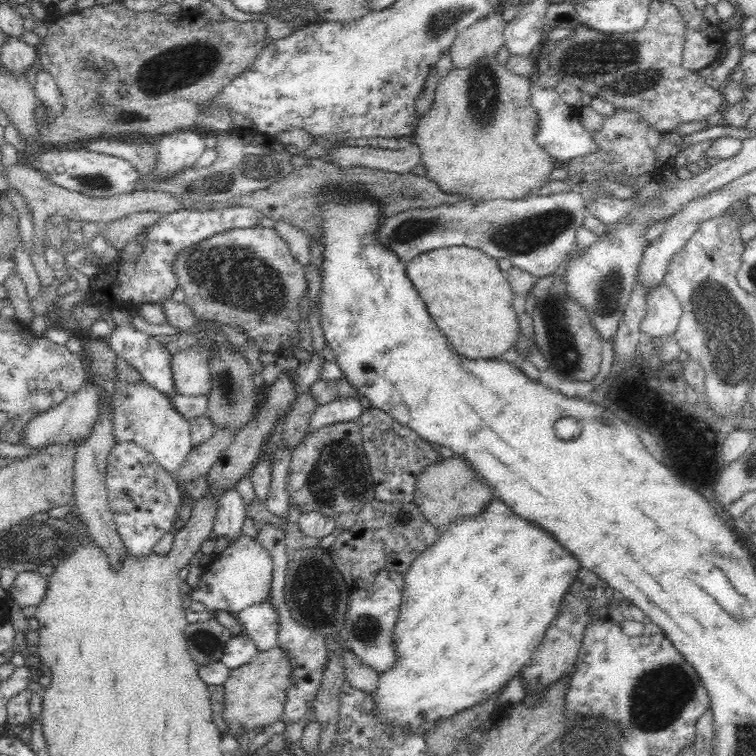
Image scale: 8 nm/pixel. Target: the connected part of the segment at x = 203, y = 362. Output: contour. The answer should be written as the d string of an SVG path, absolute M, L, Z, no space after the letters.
M196 348L179 350L172 354L171 369L179 394L206 395L212 388L208 358Z

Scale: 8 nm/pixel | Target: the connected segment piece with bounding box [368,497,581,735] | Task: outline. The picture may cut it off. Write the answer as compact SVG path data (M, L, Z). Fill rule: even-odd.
M497 497L492 500L492 503L482 512L481 516L458 518L452 522L444 533L438 535L434 545L426 548L418 558L415 558L403 574L405 583L404 590L402 590L402 602L392 633L397 659L392 668L377 674L376 688L368 692L374 701L375 717L387 726L395 726L395 728L399 726L407 732L427 735L427 732L432 730L434 726L438 726L440 722L444 722L444 720L452 718L454 714L468 710L468 708L488 700L490 696L494 696L501 687L505 687L514 676L519 674L523 666L530 662L532 653L542 642L548 625L560 610L562 598L568 592L568 587L576 578L580 567L576 557L558 545L550 533L528 523L522 519L522 516L512 513L512 510L508 509L508 506L504 505Z

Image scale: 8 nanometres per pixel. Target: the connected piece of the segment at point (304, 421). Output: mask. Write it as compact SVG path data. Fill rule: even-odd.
M309 390L296 398L293 406L285 416L281 442L287 450L294 450L306 436L308 424L314 411L318 408Z

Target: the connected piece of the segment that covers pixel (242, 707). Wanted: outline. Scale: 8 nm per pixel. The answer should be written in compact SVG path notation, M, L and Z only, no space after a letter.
M274 645L265 651L258 651L256 656L240 666L231 669L224 682L224 709L223 718L226 720L228 732L226 736L236 738L240 729L246 729L248 733L257 727L265 727L280 720L286 702L286 692L290 686L290 672L292 663L284 649Z

